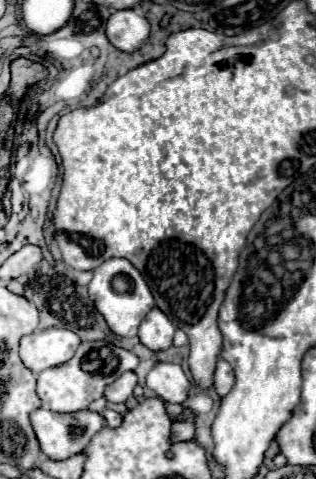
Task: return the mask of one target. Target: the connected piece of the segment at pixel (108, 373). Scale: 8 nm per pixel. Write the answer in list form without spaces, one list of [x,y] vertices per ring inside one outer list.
[[[81,342],[75,356],[55,368],[47,368],[37,376],[37,396],[43,402],[43,408],[53,412],[77,412],[85,410],[93,400],[103,398],[103,392],[113,384],[123,372],[135,370],[139,358],[123,348],[101,342]]]

